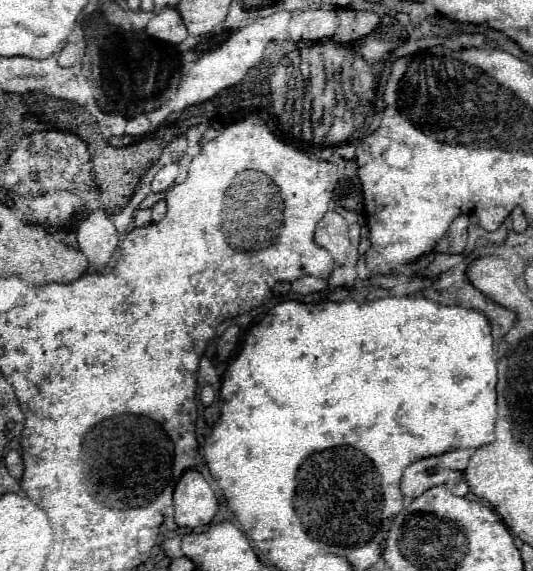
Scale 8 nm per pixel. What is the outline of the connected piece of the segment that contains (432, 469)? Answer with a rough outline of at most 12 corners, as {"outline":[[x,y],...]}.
{"outline":[[434,456],[412,462],[402,476],[402,494],[418,498],[432,486],[466,496],[460,470],[438,466]]}

